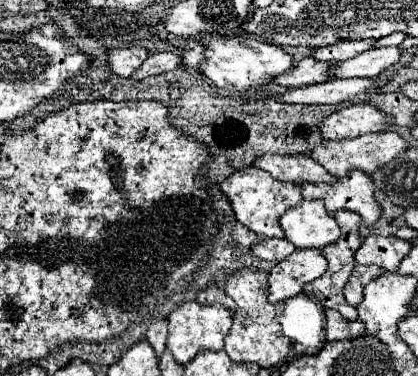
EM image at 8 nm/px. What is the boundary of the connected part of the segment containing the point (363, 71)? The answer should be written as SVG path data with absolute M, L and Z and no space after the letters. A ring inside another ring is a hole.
M397 46L373 48L373 50L357 54L351 60L335 62L329 70L329 76L331 78L355 78L355 76L371 78L371 76L377 76L381 70L399 62L399 56L401 56L401 50Z

